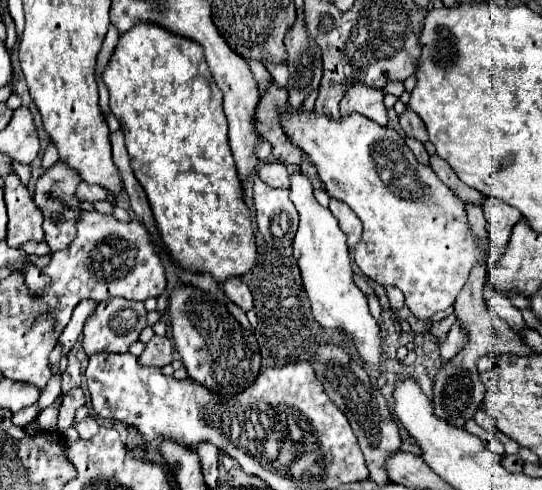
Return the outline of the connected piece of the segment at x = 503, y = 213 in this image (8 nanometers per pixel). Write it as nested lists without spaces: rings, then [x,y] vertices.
[[[486,198],[482,206],[484,206],[486,228],[488,228],[492,244],[488,254],[488,264],[492,268],[500,262],[500,256],[504,254],[510,232],[512,232],[514,224],[520,220],[520,212],[516,212],[516,208],[504,204],[498,198]]]

